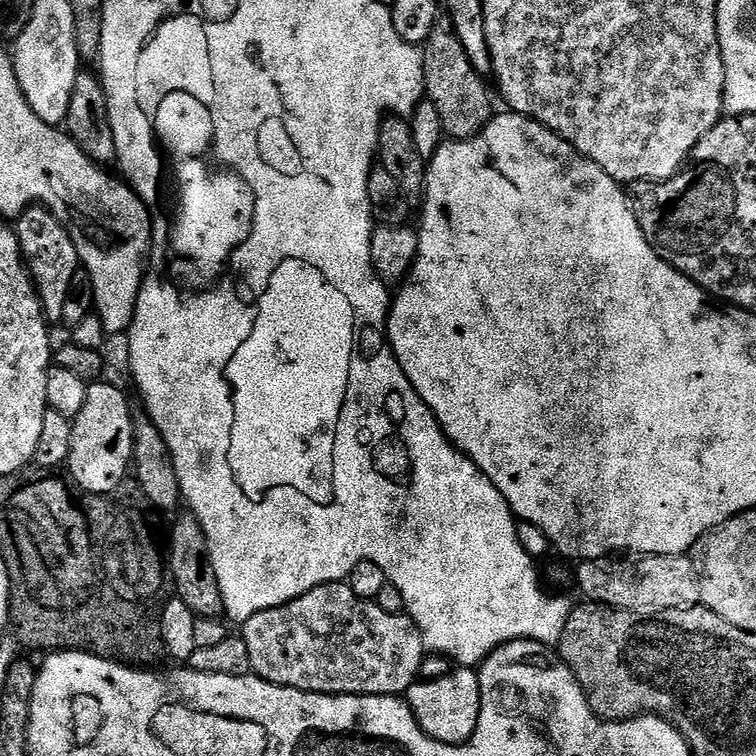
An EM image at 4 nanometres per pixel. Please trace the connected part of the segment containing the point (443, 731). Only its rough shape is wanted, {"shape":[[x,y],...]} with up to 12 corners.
{"shape":[[458,666],[406,699],[428,736],[464,744],[481,714],[480,675]]}

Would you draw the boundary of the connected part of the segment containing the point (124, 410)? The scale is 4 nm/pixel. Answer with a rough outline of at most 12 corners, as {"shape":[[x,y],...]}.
{"shape":[[88,385],[66,471],[81,493],[115,493],[133,463],[134,408]]}

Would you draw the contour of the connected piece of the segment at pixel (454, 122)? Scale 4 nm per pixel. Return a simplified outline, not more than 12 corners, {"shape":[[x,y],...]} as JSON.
{"shape":[[446,18],[424,53],[427,99],[445,133],[476,136],[494,115],[485,77]]}

